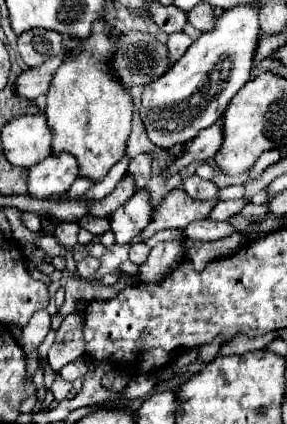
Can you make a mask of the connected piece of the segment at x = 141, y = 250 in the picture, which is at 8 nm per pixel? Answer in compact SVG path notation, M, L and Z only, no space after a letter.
M131 244L131 248L129 248L129 260L133 262L133 264L145 264L147 262L147 256L149 256L149 246L147 244Z

